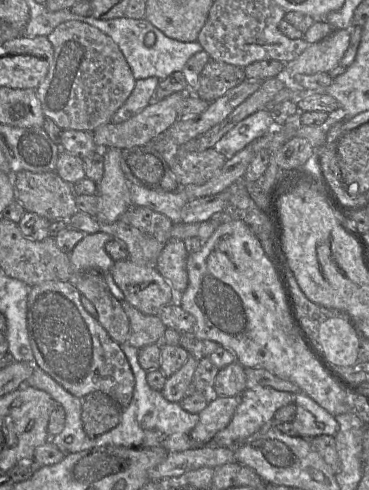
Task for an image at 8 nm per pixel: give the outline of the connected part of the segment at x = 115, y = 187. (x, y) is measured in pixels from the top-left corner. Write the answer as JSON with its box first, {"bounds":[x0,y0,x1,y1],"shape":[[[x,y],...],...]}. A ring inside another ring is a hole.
{"bounds":[94,149,134,223],"shape":[[[121,149],[103,150],[104,173],[97,185],[99,211],[94,217],[101,223],[113,223],[134,206],[131,204],[129,181],[120,166]]]}

